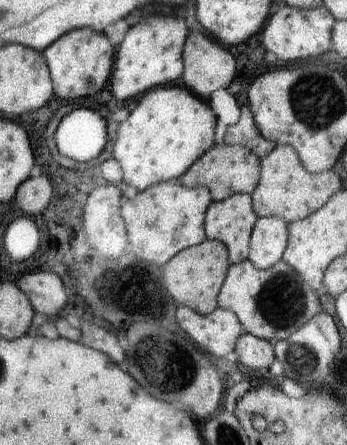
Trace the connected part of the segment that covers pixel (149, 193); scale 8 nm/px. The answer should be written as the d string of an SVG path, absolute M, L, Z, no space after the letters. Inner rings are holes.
M177 179L154 184L139 191L135 198L124 199L121 215L131 250L138 259L146 260L150 264L168 264L181 250L196 246L207 239L204 219L212 201L208 188L186 188Z

